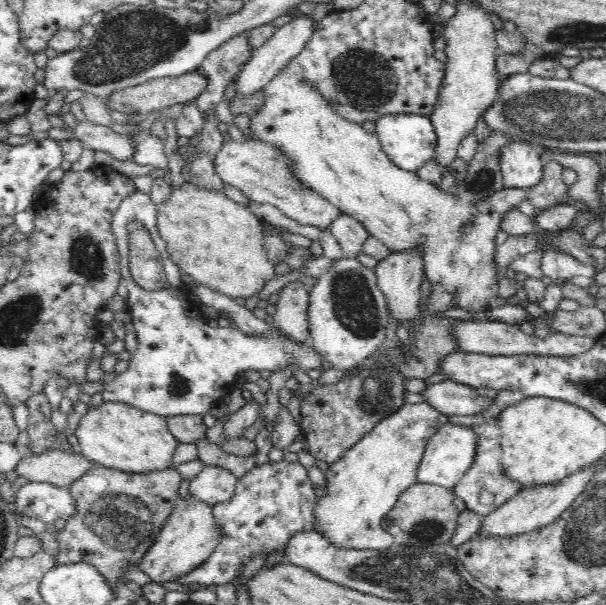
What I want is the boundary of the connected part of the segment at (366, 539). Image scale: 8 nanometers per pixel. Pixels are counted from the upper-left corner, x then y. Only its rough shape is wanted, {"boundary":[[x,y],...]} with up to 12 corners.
{"boundary":[[427,402],[388,414],[325,471],[319,535],[389,549],[383,518],[448,423]]}

